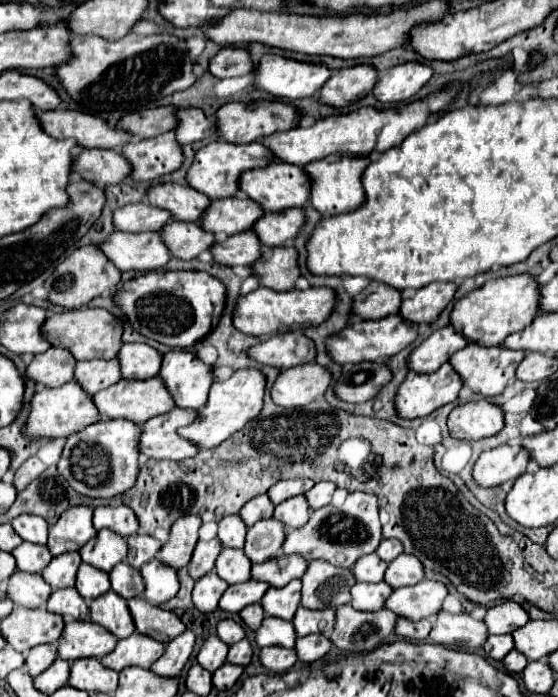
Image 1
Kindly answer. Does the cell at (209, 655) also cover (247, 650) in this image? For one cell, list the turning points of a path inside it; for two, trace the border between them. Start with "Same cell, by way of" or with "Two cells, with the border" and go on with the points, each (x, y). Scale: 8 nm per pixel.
Two cells, with the border (226, 662), (230, 646)

